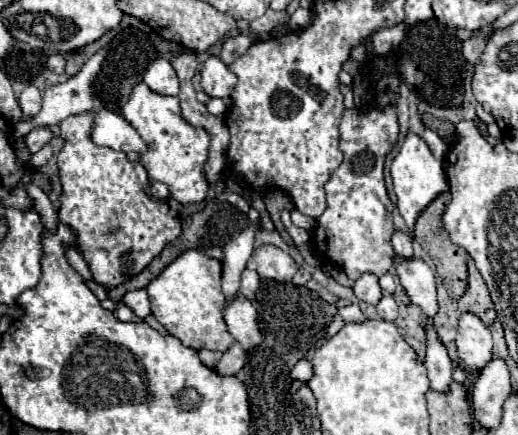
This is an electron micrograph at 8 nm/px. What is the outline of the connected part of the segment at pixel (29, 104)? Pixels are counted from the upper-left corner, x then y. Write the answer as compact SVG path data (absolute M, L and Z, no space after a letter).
M28 86L22 96L20 96L20 108L22 108L22 116L24 118L30 118L34 114L40 112L40 106L42 106L42 94L38 92L36 86Z

